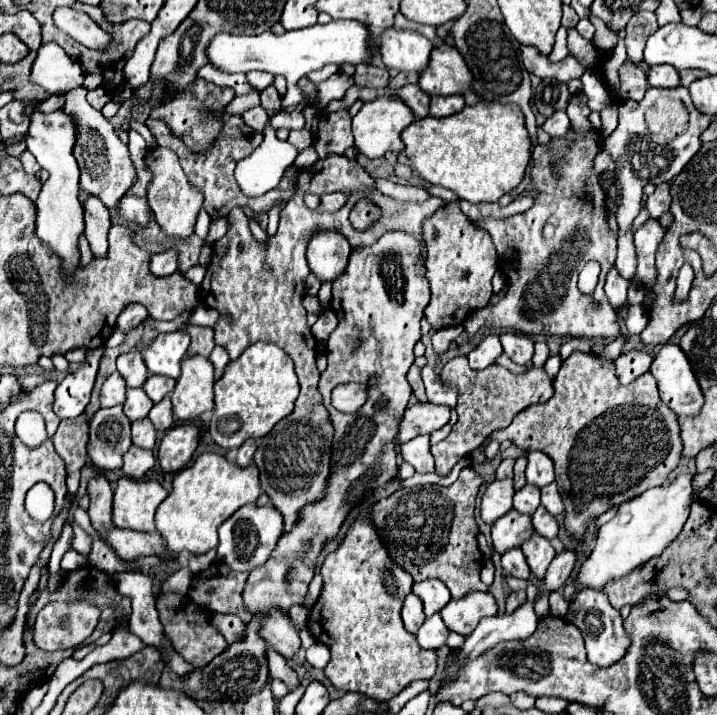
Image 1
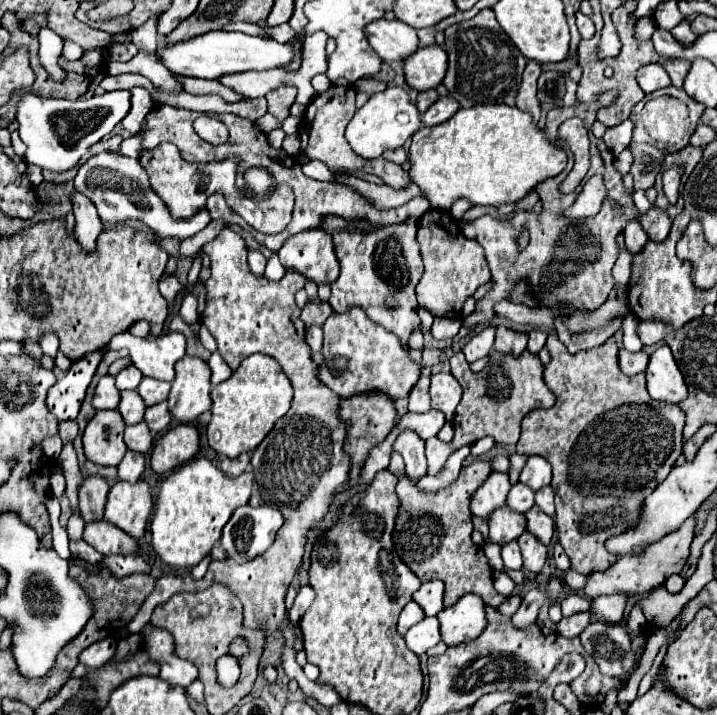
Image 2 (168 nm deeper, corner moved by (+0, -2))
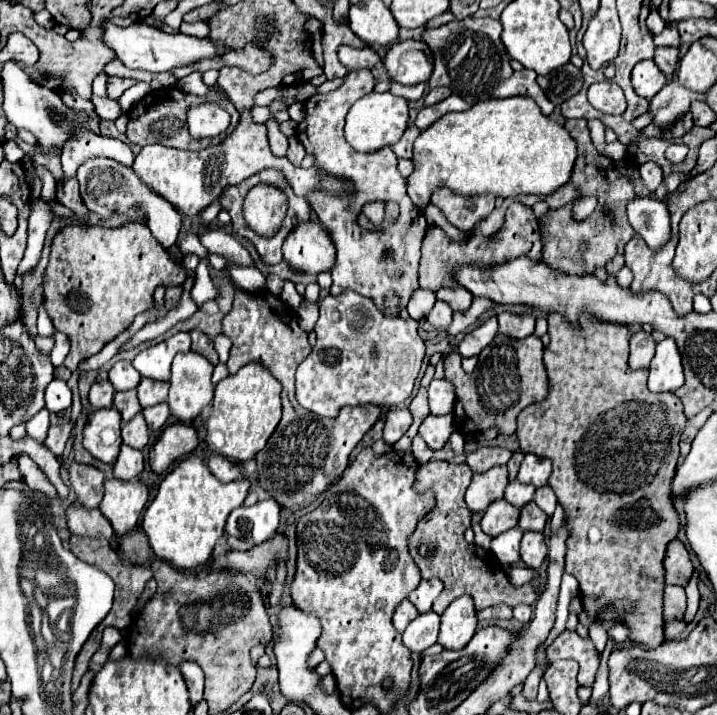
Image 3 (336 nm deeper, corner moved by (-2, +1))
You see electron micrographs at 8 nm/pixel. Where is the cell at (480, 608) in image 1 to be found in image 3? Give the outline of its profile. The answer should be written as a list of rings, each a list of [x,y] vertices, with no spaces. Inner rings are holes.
[[[462,595],[454,603],[450,603],[448,609],[440,615],[440,619],[442,623],[440,623],[438,643],[444,649],[450,649],[450,651],[462,649],[476,633],[476,623],[478,623],[476,611],[468,595]]]

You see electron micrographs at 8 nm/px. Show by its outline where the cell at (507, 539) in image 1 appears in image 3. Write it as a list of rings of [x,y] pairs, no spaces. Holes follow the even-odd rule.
[[[504,499],[494,501],[486,511],[484,517],[480,521],[480,527],[486,535],[500,535],[508,529],[512,529],[518,523],[518,509],[514,505],[510,505]]]

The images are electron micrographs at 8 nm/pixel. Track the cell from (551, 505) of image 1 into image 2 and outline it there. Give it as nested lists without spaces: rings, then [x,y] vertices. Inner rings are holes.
[[[544,486],[542,490],[536,492],[536,504],[540,506],[542,512],[548,516],[554,516],[554,490],[552,486]]]

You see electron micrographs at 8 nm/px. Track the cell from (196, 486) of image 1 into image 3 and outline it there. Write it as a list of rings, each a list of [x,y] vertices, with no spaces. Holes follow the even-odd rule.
[[[200,457],[180,461],[160,483],[158,495],[142,517],[142,529],[148,535],[152,551],[178,569],[206,565],[216,541],[224,535],[224,523],[232,509],[240,507],[248,495],[250,481],[222,483],[210,475]]]

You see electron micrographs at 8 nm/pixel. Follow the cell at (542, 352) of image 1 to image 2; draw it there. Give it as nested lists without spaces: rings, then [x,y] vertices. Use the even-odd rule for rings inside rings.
[[[530,332],[528,350],[532,350],[534,356],[538,356],[538,352],[544,348],[544,344],[546,344],[546,334],[544,332]]]

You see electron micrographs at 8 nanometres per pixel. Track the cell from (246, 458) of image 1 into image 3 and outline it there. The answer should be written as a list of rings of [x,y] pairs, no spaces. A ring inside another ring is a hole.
[[[222,455],[210,457],[208,469],[210,469],[210,473],[212,473],[218,481],[222,481],[222,483],[230,483],[230,481],[234,481],[234,479],[240,475],[238,465],[236,465],[236,463],[230,463],[230,461],[228,461],[226,457],[222,457]]]

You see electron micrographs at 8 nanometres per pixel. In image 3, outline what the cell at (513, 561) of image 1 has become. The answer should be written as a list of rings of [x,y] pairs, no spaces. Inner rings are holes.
[[[512,527],[510,531],[504,531],[502,535],[492,537],[490,551],[502,565],[516,565],[520,563],[518,551],[520,551],[520,539],[522,539],[522,529]]]

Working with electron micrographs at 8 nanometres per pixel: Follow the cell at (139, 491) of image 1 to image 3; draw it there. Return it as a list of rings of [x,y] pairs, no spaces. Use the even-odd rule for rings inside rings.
[[[108,479],[104,481],[104,499],[98,509],[110,521],[114,533],[122,537],[138,523],[146,501],[148,487],[144,483]]]

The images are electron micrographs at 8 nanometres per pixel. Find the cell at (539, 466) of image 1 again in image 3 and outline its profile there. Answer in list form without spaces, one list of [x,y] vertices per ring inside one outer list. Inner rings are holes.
[[[528,453],[528,455],[524,457],[524,461],[520,463],[518,481],[530,483],[530,485],[534,485],[534,487],[542,487],[542,485],[548,483],[550,471],[552,471],[552,465],[550,465],[548,459]]]

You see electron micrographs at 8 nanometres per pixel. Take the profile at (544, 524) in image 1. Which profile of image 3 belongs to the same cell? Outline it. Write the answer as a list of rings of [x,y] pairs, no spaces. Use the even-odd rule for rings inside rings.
[[[530,501],[528,505],[524,505],[520,509],[520,519],[518,519],[518,527],[522,531],[542,531],[544,525],[546,525],[546,515],[544,511],[534,503]]]

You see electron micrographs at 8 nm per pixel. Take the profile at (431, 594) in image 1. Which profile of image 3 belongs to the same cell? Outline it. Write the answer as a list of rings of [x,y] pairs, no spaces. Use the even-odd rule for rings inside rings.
[[[428,579],[428,581],[420,581],[420,585],[408,595],[408,599],[416,605],[416,609],[420,613],[426,613],[432,609],[434,599],[442,593],[442,581],[440,579]]]

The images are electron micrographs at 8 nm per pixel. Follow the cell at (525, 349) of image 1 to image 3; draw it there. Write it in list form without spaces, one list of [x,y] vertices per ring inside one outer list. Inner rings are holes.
[[[498,313],[498,323],[500,329],[498,333],[510,335],[514,339],[524,339],[526,335],[534,333],[534,315],[524,313],[524,315],[516,315],[516,313]]]

